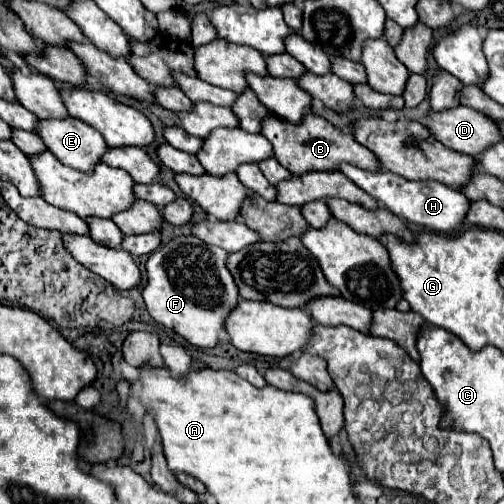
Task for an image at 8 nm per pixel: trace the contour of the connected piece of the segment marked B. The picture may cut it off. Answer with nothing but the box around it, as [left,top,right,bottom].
[261,113,379,177]

